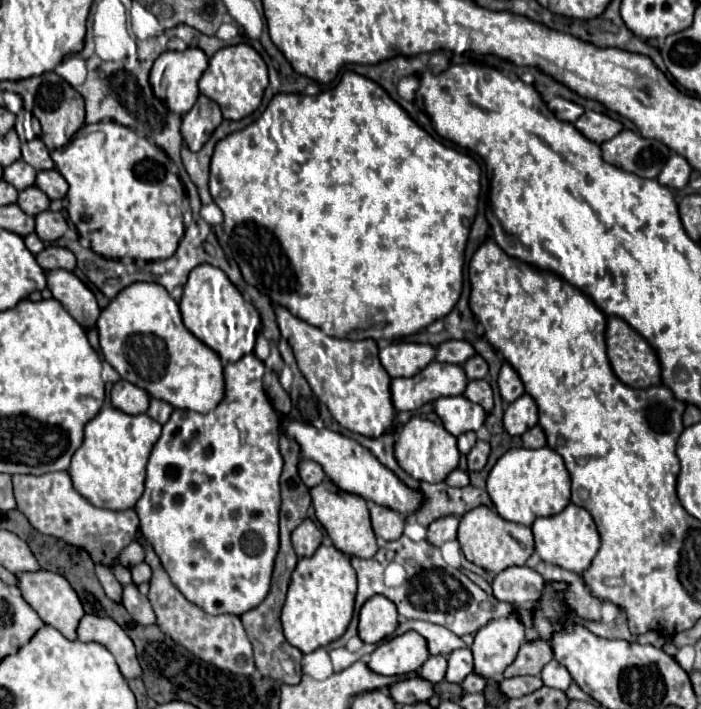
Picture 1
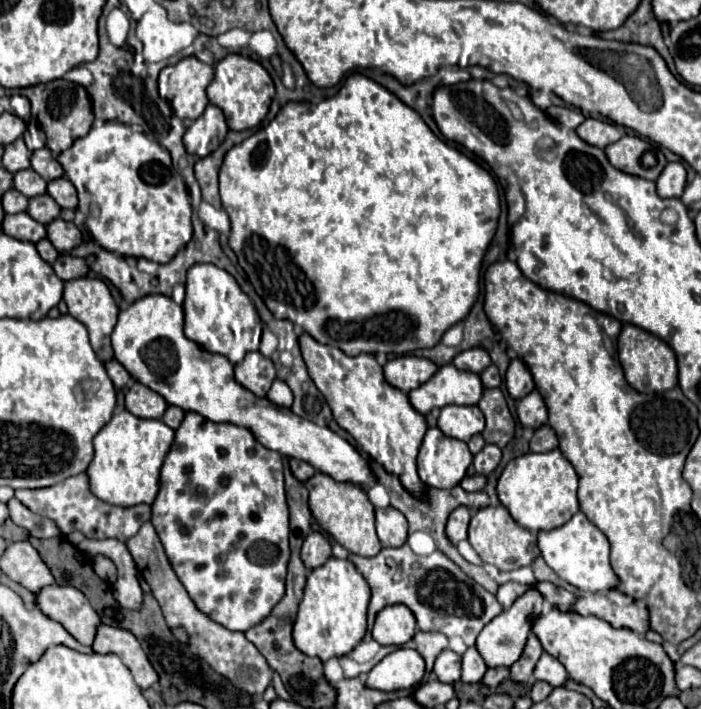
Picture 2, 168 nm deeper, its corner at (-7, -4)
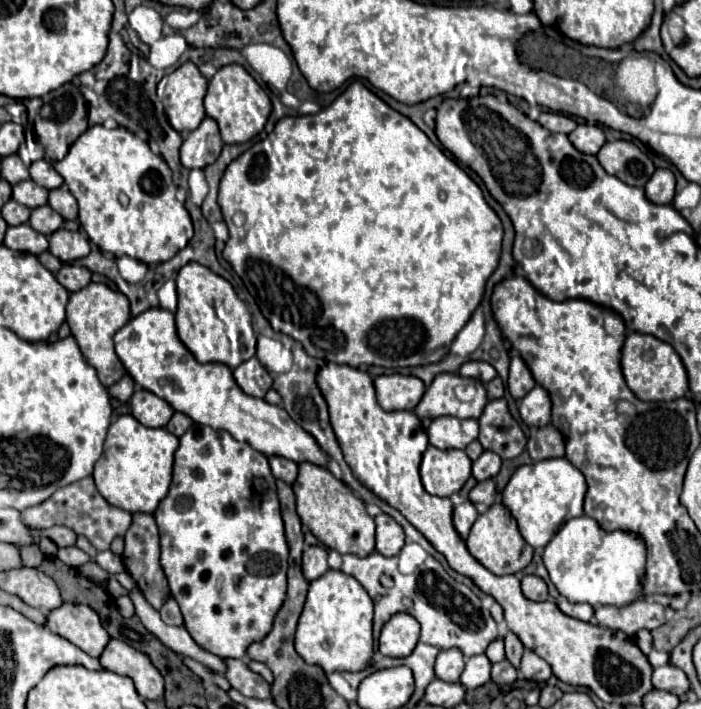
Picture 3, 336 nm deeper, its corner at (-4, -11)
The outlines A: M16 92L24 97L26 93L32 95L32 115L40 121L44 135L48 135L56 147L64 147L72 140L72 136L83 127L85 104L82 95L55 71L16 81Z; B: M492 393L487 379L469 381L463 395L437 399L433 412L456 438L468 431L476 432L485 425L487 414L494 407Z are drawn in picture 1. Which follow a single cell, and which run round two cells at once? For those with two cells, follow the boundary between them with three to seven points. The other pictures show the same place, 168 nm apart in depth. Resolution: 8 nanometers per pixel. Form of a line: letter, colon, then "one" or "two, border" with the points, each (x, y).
A: one
B: two, border (463, 396), (475, 402), (486, 414)

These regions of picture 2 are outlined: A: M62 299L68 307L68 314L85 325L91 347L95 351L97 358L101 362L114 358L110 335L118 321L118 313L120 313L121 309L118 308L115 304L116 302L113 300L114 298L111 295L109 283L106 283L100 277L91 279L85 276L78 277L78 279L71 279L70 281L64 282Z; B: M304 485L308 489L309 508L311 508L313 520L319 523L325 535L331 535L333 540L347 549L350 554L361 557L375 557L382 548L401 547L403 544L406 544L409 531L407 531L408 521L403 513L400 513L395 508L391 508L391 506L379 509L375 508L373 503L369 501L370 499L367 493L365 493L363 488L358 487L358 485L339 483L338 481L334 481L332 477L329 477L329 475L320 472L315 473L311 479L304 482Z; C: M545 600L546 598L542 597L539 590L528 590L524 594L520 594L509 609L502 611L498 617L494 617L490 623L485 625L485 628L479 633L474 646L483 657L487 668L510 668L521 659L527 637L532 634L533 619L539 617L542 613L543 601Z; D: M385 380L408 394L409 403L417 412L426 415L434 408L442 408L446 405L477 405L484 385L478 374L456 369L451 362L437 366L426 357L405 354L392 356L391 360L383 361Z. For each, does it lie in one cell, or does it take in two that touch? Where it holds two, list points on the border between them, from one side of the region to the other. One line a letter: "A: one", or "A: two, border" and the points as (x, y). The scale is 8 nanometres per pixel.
A: one
B: two, border (375, 508), (373, 512), (374, 526), (382, 547)
C: one
D: two, border (438, 366), (424, 382), (407, 393)

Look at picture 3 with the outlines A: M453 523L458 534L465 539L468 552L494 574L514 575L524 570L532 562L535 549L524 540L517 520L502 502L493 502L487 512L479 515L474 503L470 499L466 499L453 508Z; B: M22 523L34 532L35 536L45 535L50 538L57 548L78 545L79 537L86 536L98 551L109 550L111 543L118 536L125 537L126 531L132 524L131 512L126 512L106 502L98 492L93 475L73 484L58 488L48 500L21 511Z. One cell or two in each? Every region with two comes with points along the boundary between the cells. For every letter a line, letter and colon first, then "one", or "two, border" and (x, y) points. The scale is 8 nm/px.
A: two, border (478, 514), (471, 527), (465, 539)
B: two, border (34, 532), (52, 525), (64, 525), (69, 527), (78, 537)

